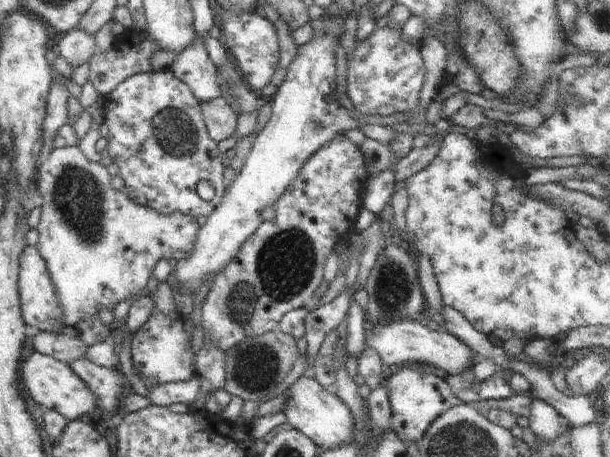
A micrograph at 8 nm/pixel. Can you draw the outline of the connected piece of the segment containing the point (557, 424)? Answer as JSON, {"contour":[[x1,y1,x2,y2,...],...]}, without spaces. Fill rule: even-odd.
{"contour":[[539,398,533,399,528,420,531,430,545,440,553,440,571,428,567,418]]}

